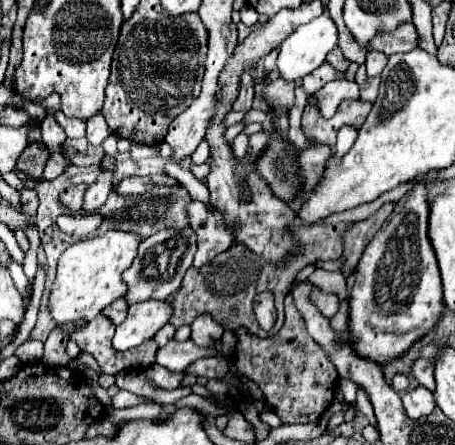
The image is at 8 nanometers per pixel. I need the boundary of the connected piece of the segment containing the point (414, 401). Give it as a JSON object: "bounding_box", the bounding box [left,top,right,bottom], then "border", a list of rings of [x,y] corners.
{"bounding_box":[402,387,436,419],"border":[[[426,387],[408,389],[408,391],[402,395],[402,403],[404,403],[406,415],[408,415],[410,419],[426,417],[426,415],[430,415],[430,413],[436,409],[436,401],[432,399],[432,393],[430,393]]]}

